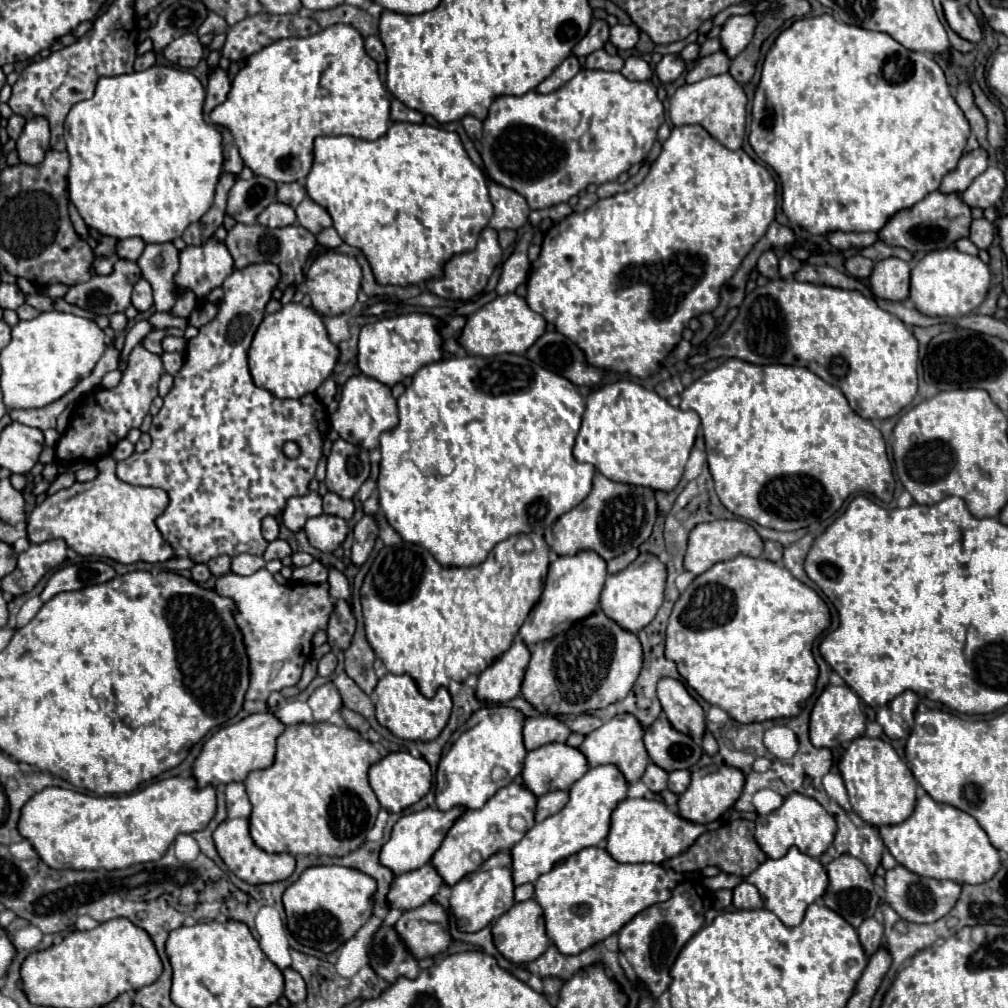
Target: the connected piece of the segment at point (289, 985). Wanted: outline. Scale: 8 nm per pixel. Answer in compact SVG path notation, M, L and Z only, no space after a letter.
M286 968L286 970L284 970L284 980L286 980L284 996L286 996L292 1004L298 1004L298 1002L306 1000L306 984L304 984L302 976L300 976L296 970Z

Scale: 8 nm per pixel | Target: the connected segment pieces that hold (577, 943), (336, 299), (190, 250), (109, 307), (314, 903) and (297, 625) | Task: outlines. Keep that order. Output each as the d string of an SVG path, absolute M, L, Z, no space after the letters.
M592 846L556 864L536 882L536 902L544 910L546 934L552 938L560 954L580 954L608 936L616 934L640 910L666 902L684 874L668 870L660 864L620 864L606 848Z
M340 252L320 254L306 272L306 288L312 298L314 310L324 316L338 316L338 314L348 312L356 304L360 280L362 280L362 270L354 256L340 254Z
M208 238L204 246L186 246L180 250L180 268L174 276L174 292L180 296L190 290L196 298L204 300L210 290L222 286L224 278L232 272L232 256L224 242Z
M118 260L110 276L94 276L84 284L70 286L64 300L96 314L124 312L130 306L130 294L138 280L138 264L132 260Z
M314 866L302 872L298 882L294 882L284 892L284 910L286 910L286 924L292 936L302 946L312 946L324 954L338 950L344 942L348 942L372 916L372 898L376 892L376 880L368 874L360 874L360 870L348 870L346 866Z
M262 568L250 576L240 576L232 572L220 576L216 580L216 592L220 596L230 596L238 604L238 612L234 618L244 634L244 644L250 658L250 688L246 692L246 700L268 700L270 692L298 684L302 666L312 654L312 636L316 630L326 628L328 616L334 610L328 594L328 584L288 582L286 586L282 586L272 578L272 574L266 568Z

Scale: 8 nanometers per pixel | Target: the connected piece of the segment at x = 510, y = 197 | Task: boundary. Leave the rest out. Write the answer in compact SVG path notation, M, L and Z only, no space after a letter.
M488 180L488 190L490 190L492 204L494 204L490 228L494 228L494 230L504 230L504 228L518 230L528 222L530 208L520 194L516 194L514 190L500 186L492 180Z

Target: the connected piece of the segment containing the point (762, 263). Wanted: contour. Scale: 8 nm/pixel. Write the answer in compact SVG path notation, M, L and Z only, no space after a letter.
M766 250L760 260L758 260L758 272L768 276L768 278L776 278L778 276L778 256L772 250Z

